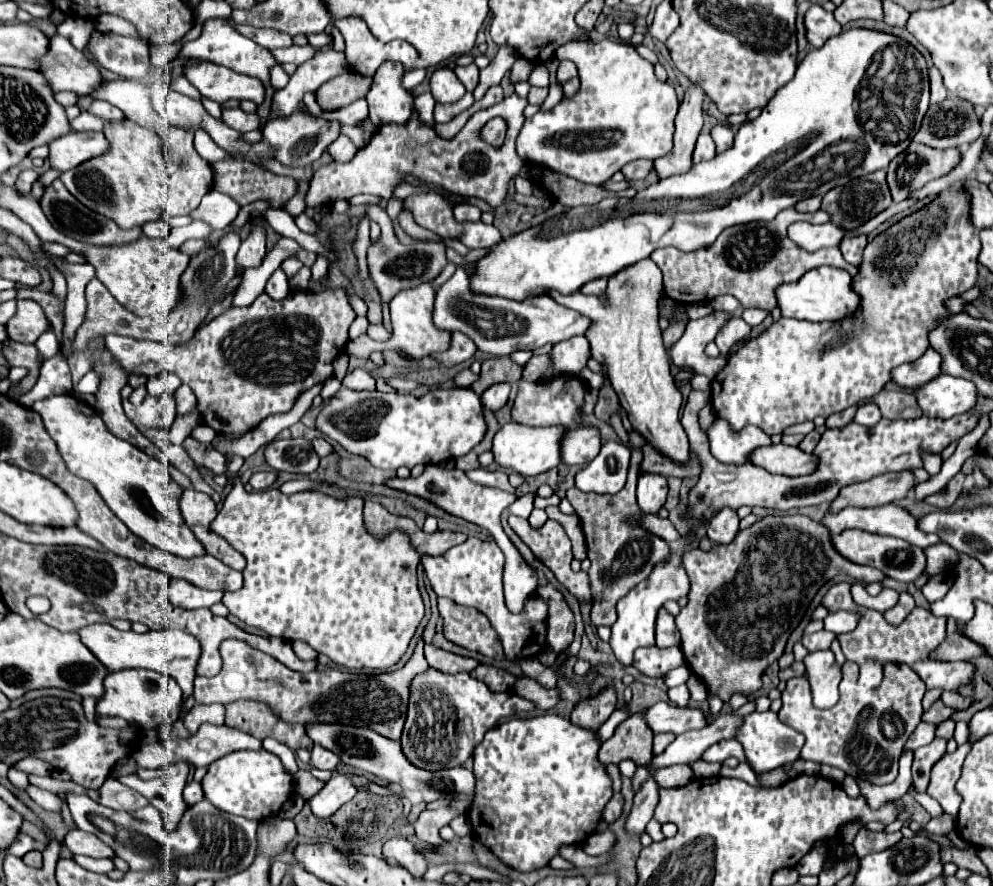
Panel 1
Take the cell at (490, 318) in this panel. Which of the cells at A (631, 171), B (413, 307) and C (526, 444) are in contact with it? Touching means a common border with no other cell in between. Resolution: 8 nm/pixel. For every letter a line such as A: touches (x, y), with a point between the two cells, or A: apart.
A: apart
B: touches (433, 320)
C: apart

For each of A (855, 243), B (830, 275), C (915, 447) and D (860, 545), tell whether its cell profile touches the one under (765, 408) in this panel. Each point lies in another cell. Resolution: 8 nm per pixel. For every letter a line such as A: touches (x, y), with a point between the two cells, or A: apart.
A: touches (862, 253)
B: touches (830, 320)
C: touches (711, 396)
D: apart

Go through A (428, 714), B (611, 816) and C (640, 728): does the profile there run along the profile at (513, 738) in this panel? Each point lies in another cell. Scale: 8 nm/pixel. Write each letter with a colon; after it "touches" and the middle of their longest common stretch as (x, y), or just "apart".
A: touches (488, 730)
B: touches (606, 805)
C: touches (598, 757)

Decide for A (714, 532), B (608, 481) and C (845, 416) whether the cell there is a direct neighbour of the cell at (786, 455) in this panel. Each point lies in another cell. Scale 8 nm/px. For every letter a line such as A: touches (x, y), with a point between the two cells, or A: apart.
A: apart
B: apart
C: apart

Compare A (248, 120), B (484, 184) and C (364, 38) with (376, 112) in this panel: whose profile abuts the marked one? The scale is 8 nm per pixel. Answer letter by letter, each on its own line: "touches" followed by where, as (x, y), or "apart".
A: apart
B: touches (396, 123)
C: touches (392, 62)

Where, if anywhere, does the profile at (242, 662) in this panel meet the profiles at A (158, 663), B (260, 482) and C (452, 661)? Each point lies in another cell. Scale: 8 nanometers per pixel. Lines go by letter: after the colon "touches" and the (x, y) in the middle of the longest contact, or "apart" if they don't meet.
A: touches (193, 685)
B: apart
C: touches (424, 656)

